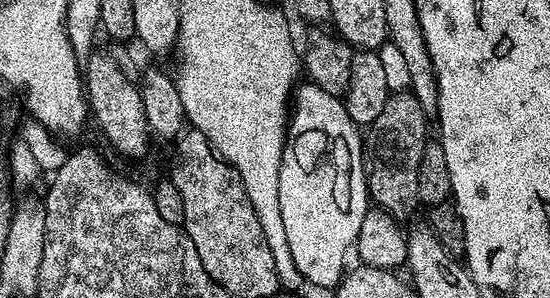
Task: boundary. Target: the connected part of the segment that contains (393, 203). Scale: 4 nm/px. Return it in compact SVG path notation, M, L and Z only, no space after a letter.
M412 91L394 92L387 98L387 106L383 106L379 118L368 125L363 136L363 159L365 161L365 185L369 188L369 199L382 212L389 213L394 218L401 215L409 208L409 203L414 203L417 195L417 171L419 158L423 158L423 150L427 143L425 137L425 108L417 96L412 96Z

